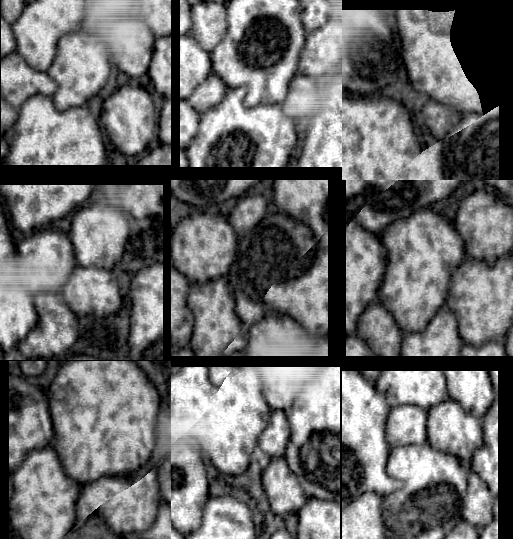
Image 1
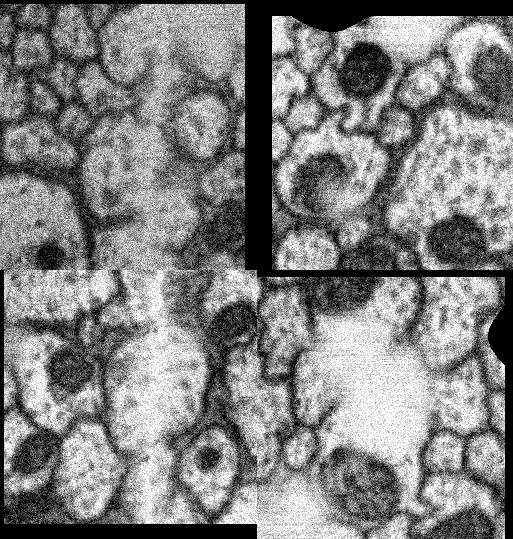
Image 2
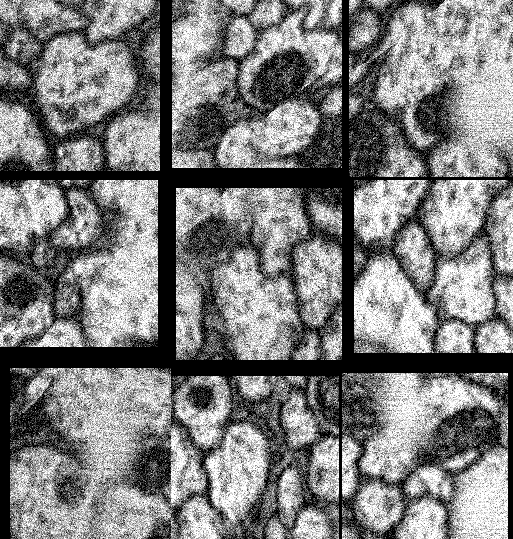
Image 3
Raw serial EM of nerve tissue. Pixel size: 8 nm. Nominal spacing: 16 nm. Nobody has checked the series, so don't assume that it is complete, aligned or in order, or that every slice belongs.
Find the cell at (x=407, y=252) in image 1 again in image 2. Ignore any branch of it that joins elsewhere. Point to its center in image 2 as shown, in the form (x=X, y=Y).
(x=458, y=290)

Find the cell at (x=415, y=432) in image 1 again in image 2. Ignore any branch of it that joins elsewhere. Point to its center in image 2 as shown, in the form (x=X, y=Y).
(x=445, y=452)

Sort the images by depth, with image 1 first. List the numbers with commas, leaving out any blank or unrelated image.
1, 3, 2

